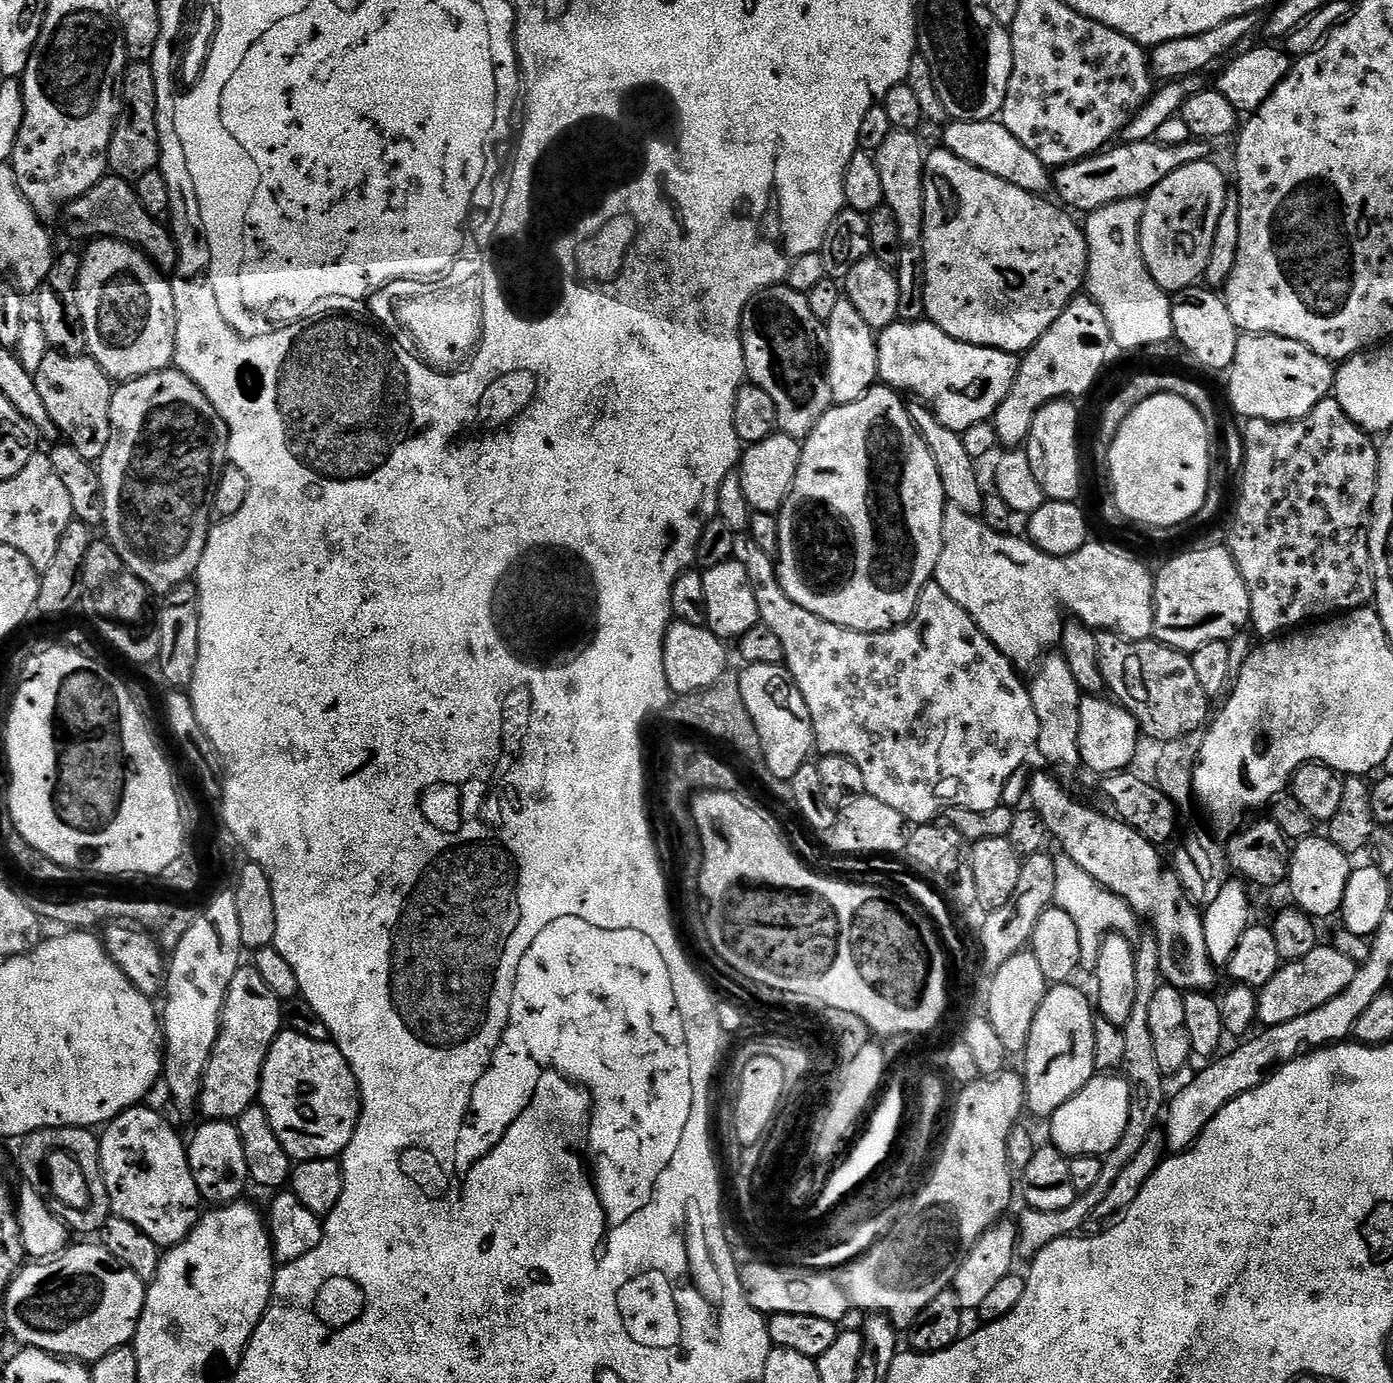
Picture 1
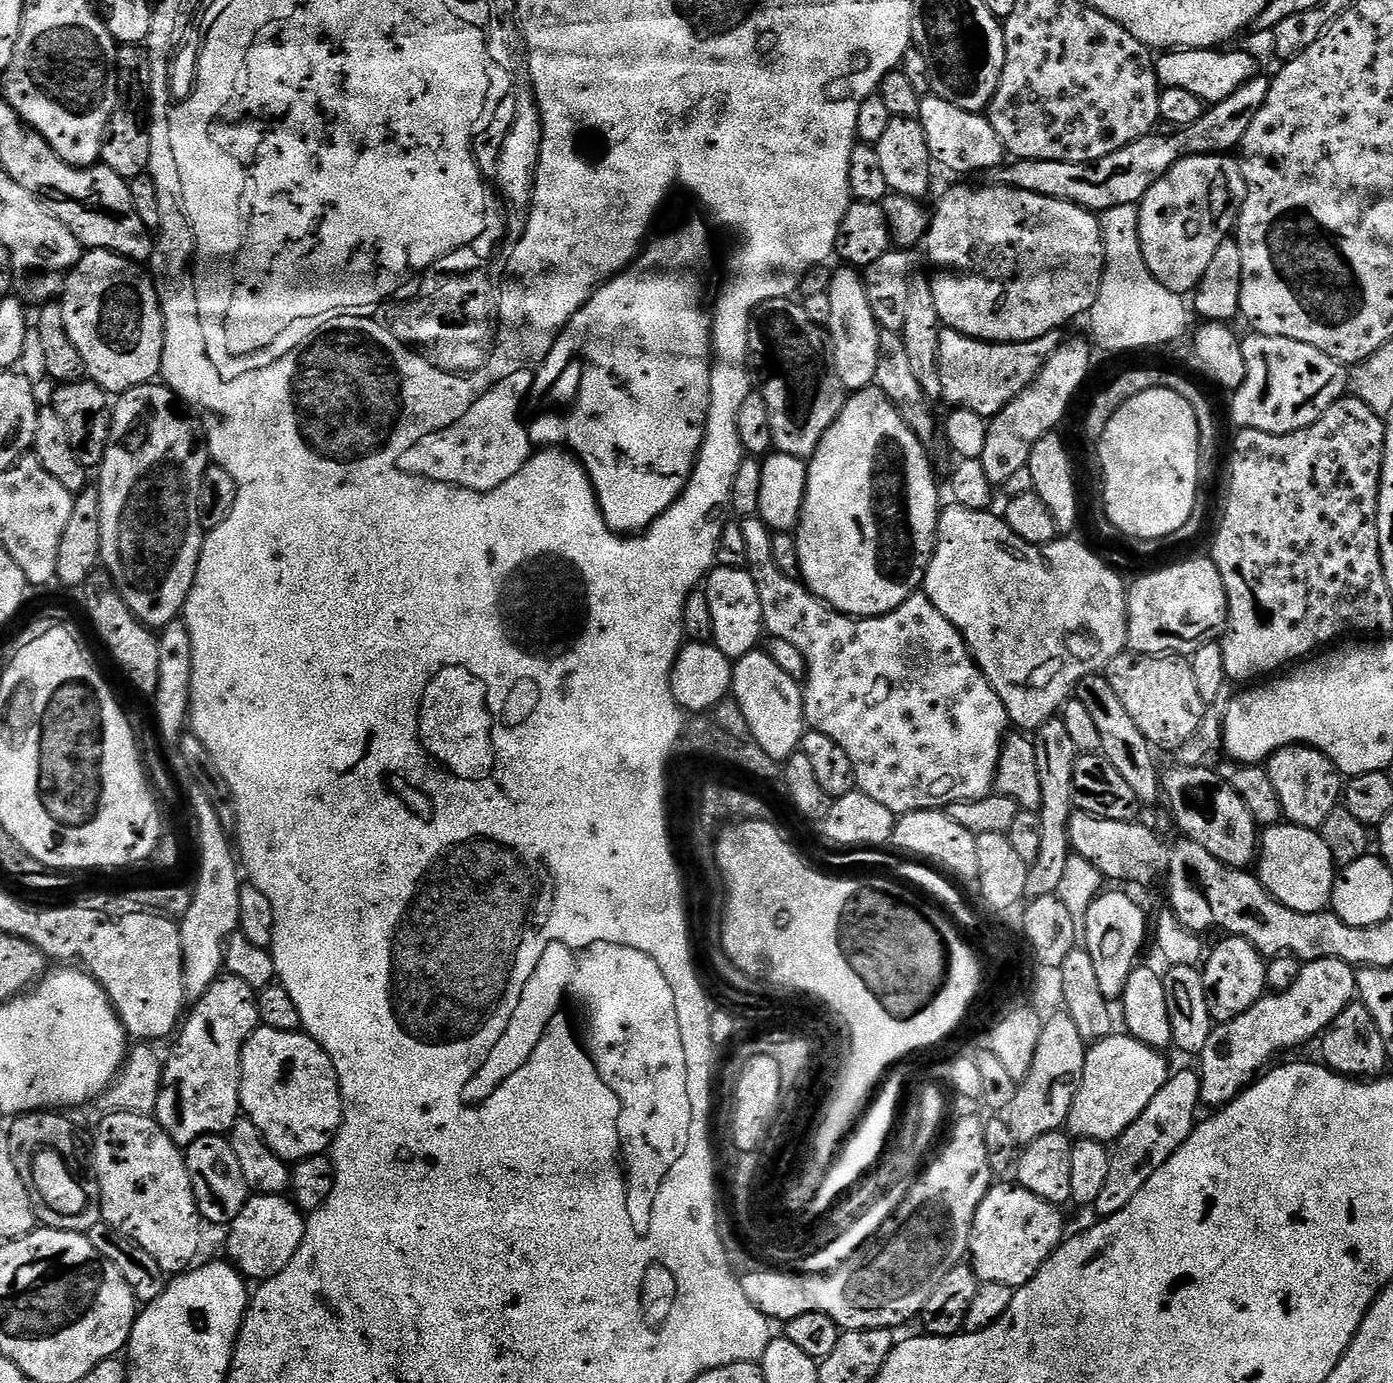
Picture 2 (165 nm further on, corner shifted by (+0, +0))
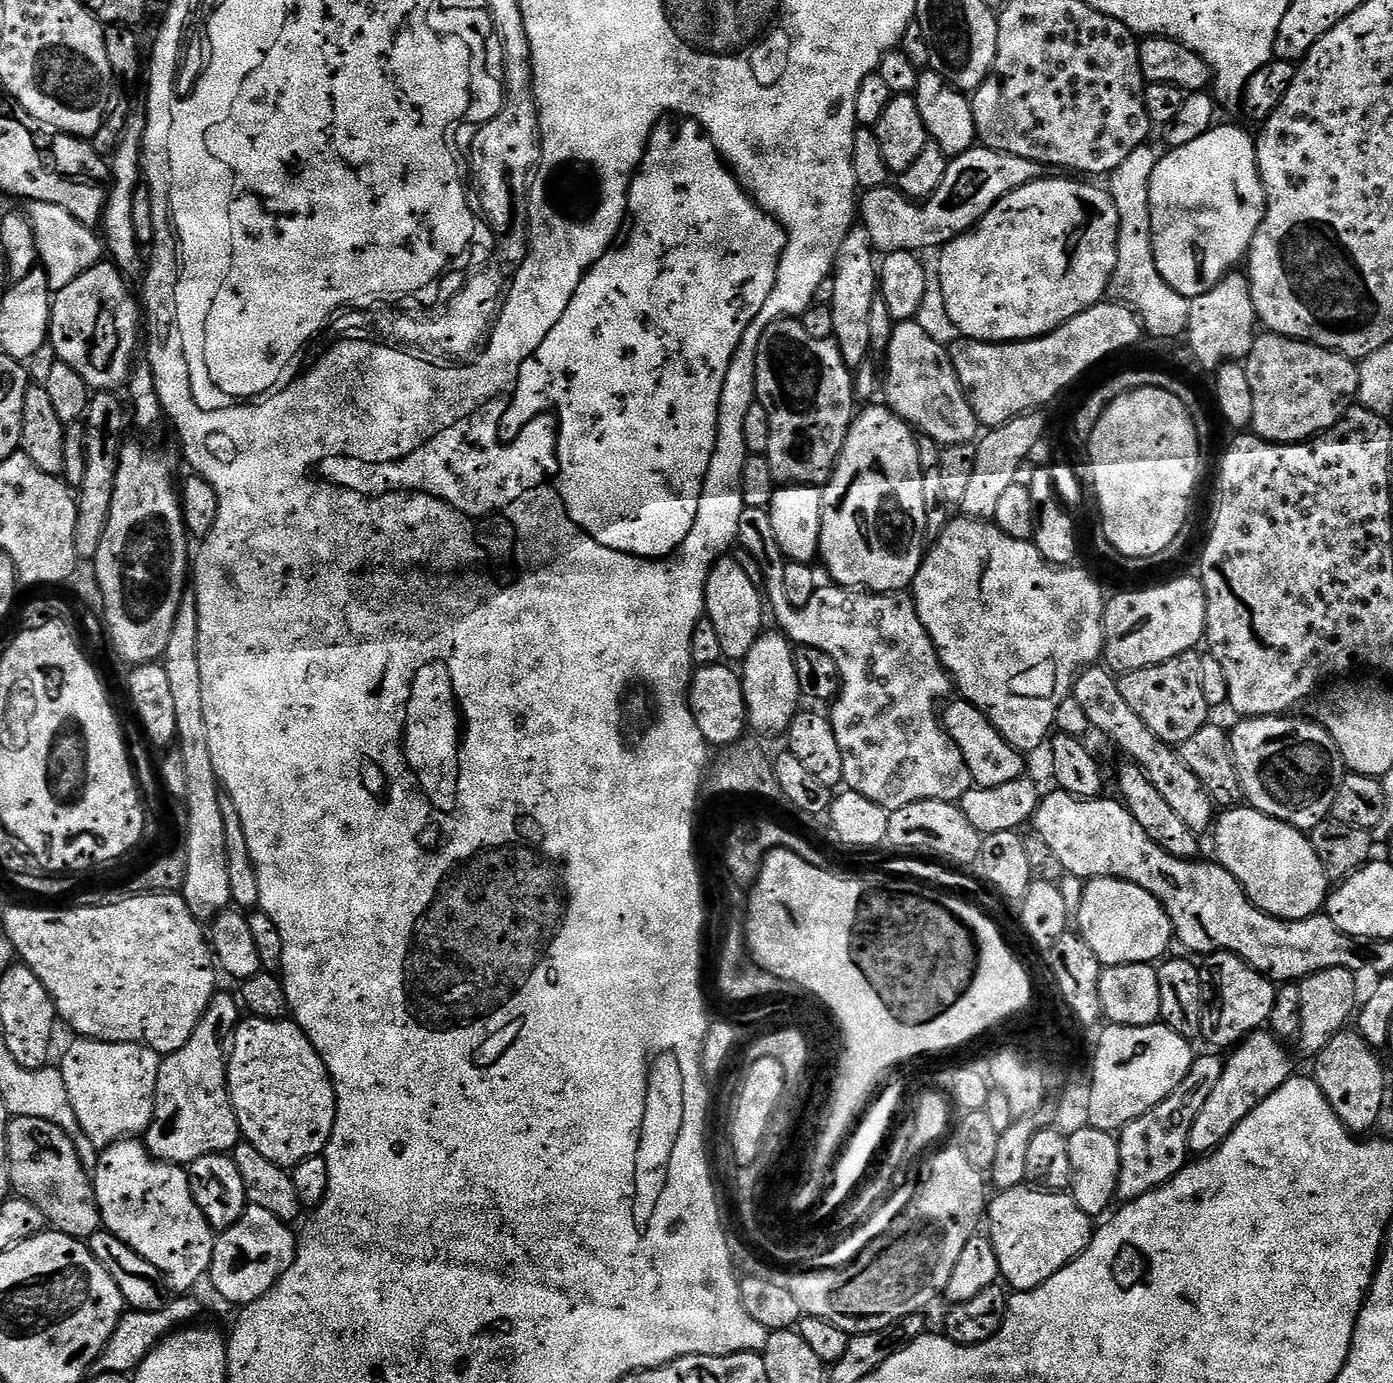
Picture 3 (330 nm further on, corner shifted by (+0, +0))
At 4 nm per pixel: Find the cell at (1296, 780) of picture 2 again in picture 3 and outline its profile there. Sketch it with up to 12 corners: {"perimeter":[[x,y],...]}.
{"perimeter":[[1240,718],[1228,745],[1251,807],[1301,830],[1346,775],[1318,722]]}

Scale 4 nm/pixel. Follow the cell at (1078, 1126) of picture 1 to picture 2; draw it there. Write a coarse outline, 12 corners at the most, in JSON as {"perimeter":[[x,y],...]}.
{"perimeter":[[1127,1034],[1088,1048],[1068,1115],[1115,1141],[1168,1081],[1163,1051]]}

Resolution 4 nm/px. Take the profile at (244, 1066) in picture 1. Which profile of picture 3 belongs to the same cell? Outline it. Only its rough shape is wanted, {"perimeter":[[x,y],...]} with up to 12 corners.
{"perimeter":[[217,991],[190,1042],[161,1059],[154,1159],[187,1166],[241,1143]]}

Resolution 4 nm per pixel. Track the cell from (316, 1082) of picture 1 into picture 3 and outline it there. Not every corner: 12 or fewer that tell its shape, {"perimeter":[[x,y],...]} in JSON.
{"perimeter":[[241,1019],[241,1137],[291,1170],[330,1142],[336,1095],[291,1019]]}

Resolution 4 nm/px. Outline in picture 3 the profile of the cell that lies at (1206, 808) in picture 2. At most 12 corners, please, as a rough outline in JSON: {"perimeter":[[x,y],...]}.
{"perimeter":[[1107,667],[1071,699],[1190,830],[1213,827],[1212,795],[1122,698]]}

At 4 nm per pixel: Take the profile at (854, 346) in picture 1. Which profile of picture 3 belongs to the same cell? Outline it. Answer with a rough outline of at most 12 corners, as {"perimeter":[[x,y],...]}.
{"perimeter":[[863,227],[838,246],[834,339],[853,370],[870,356],[878,264]]}

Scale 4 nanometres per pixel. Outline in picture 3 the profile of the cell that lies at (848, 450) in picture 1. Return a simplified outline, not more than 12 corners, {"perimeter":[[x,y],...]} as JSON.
{"perimeter":[[852,418],[822,488],[831,583],[900,594],[926,555],[913,429]]}

